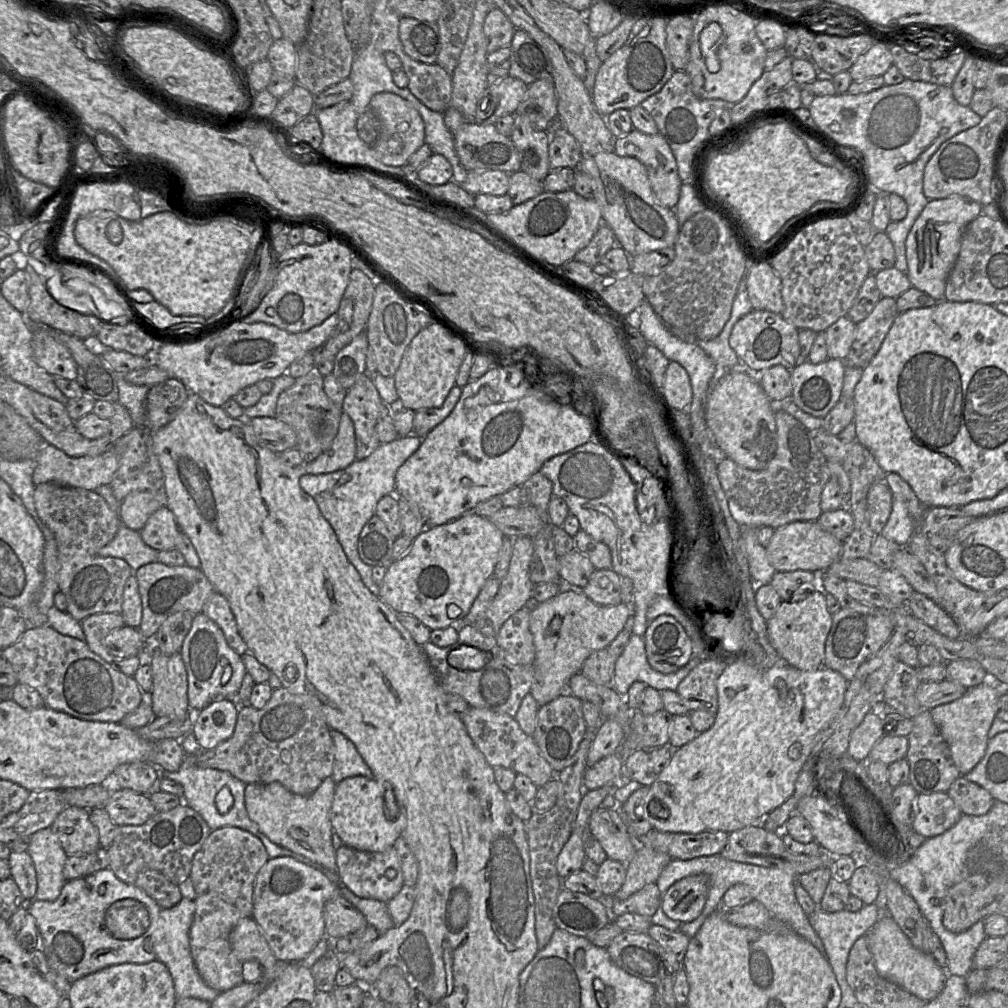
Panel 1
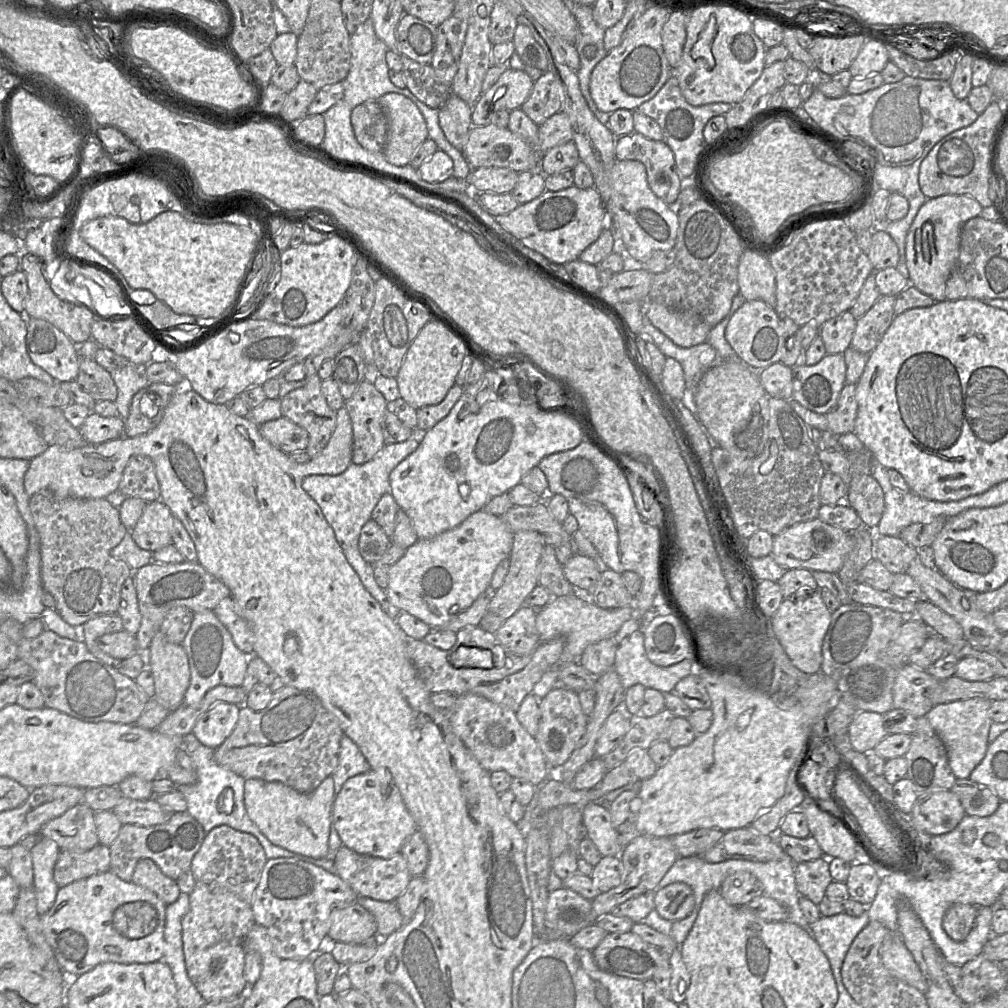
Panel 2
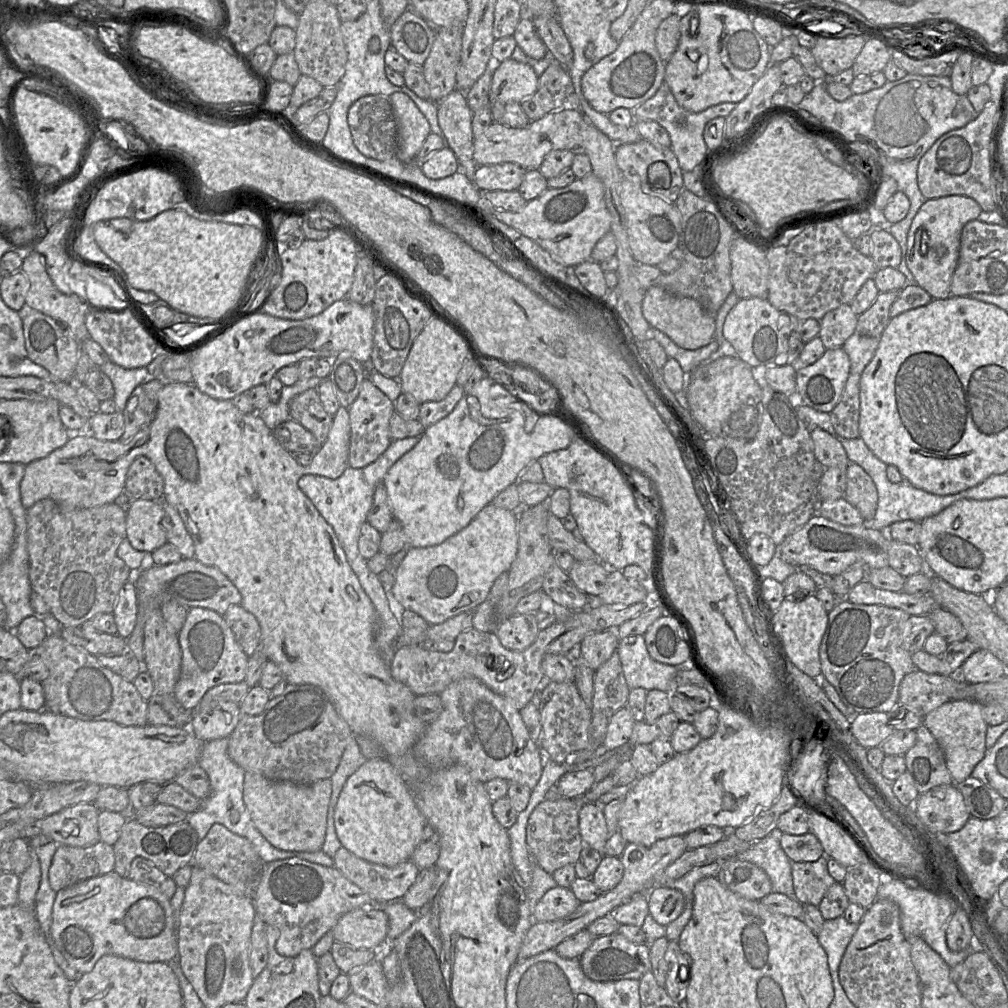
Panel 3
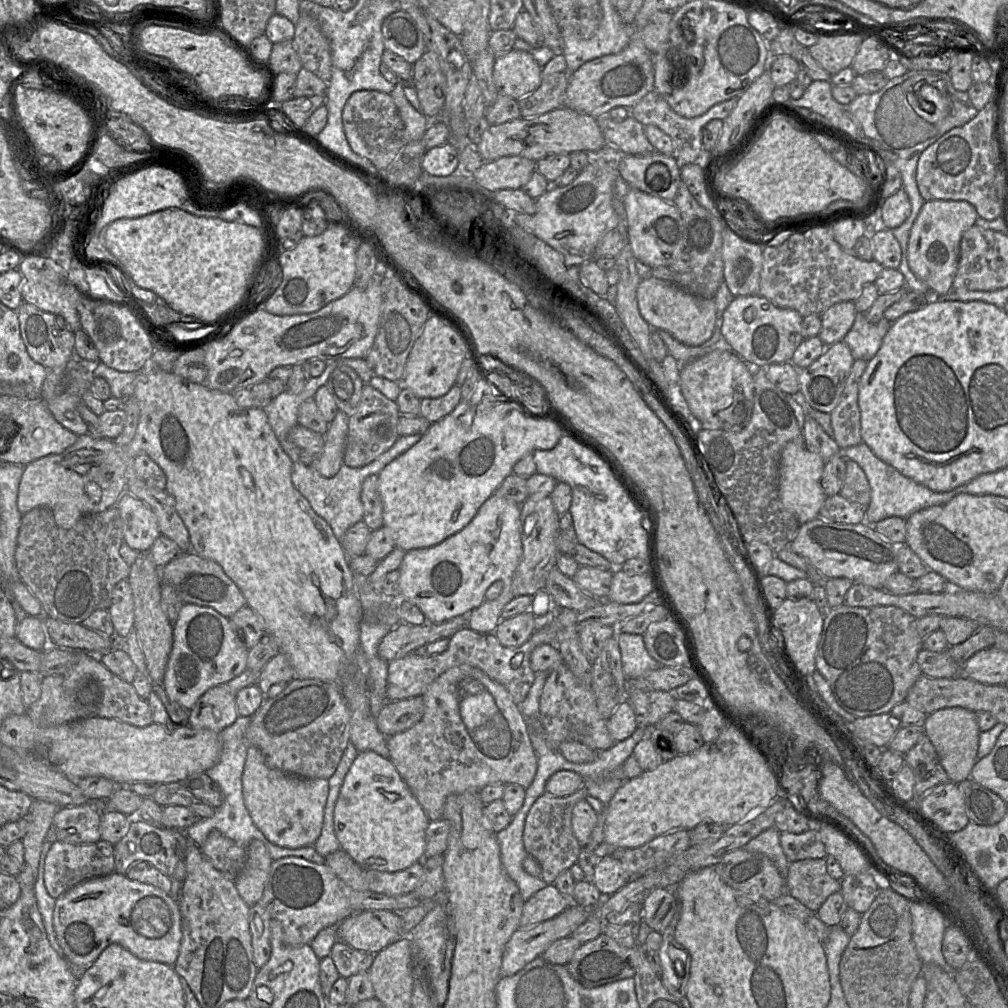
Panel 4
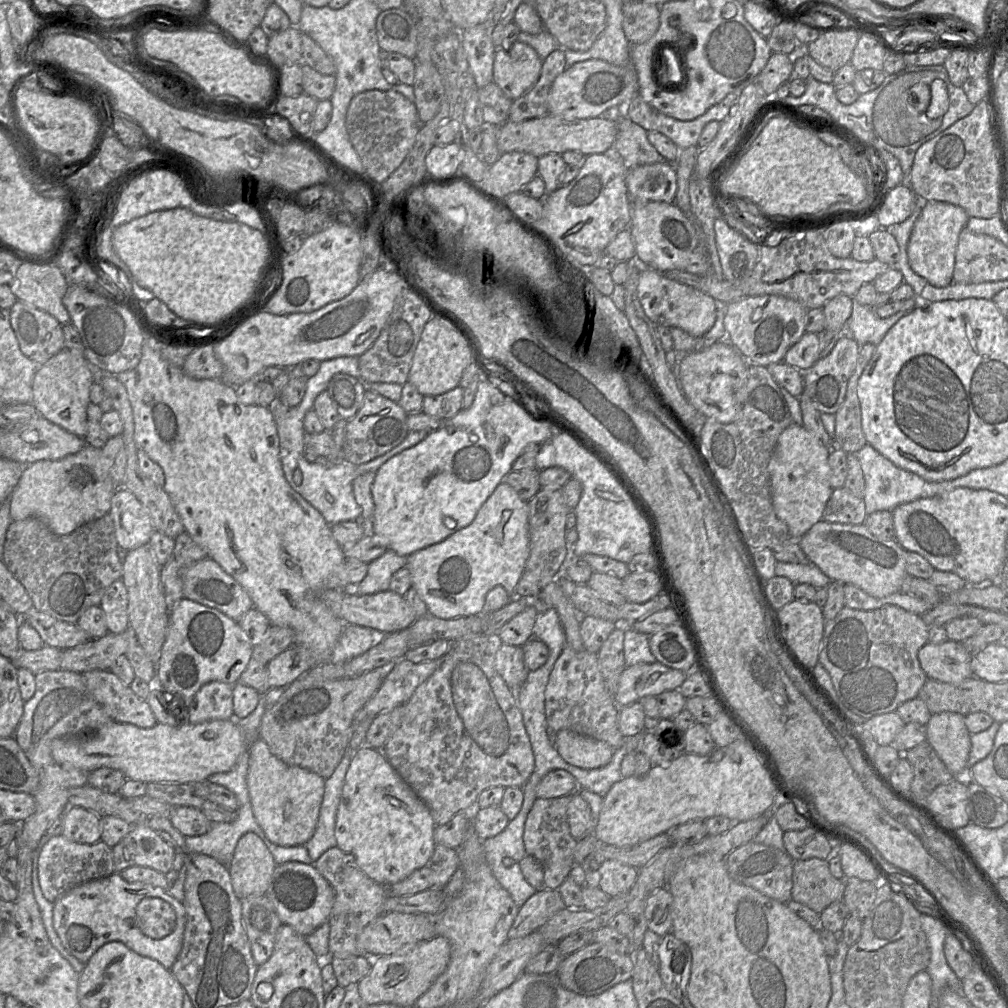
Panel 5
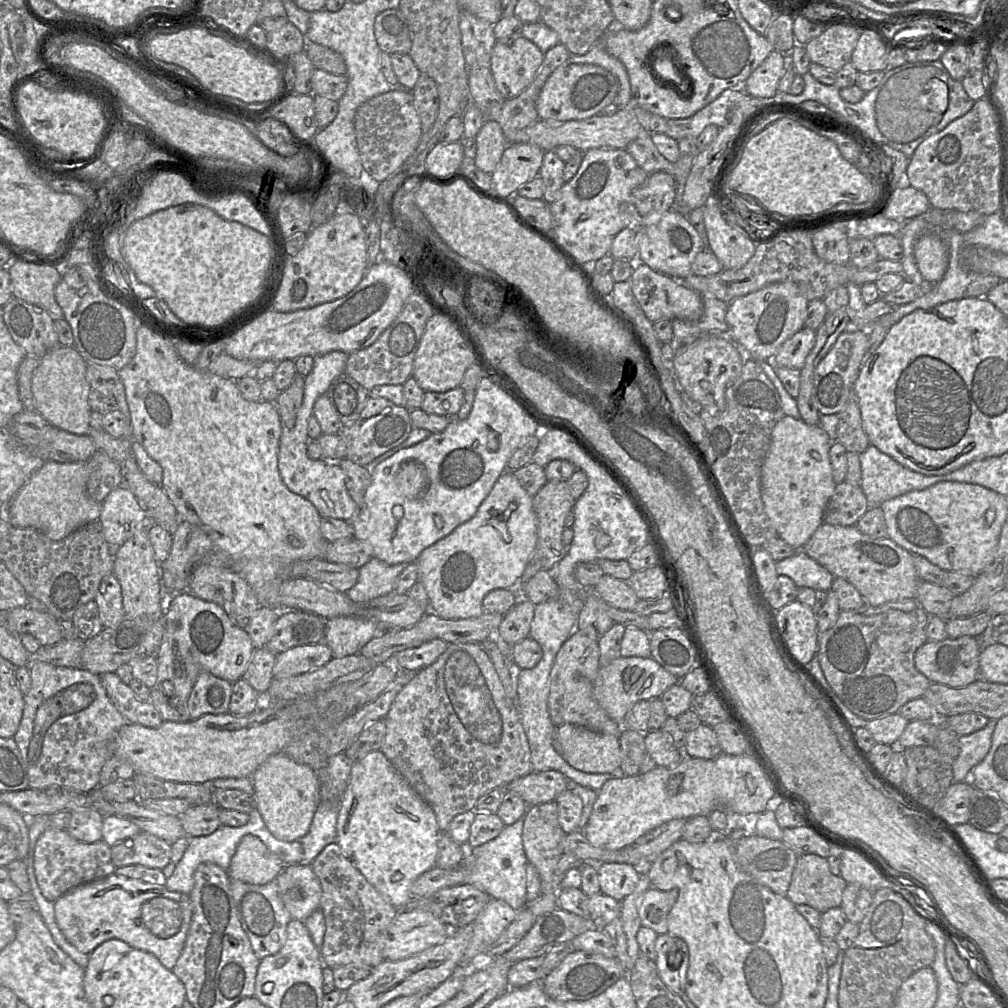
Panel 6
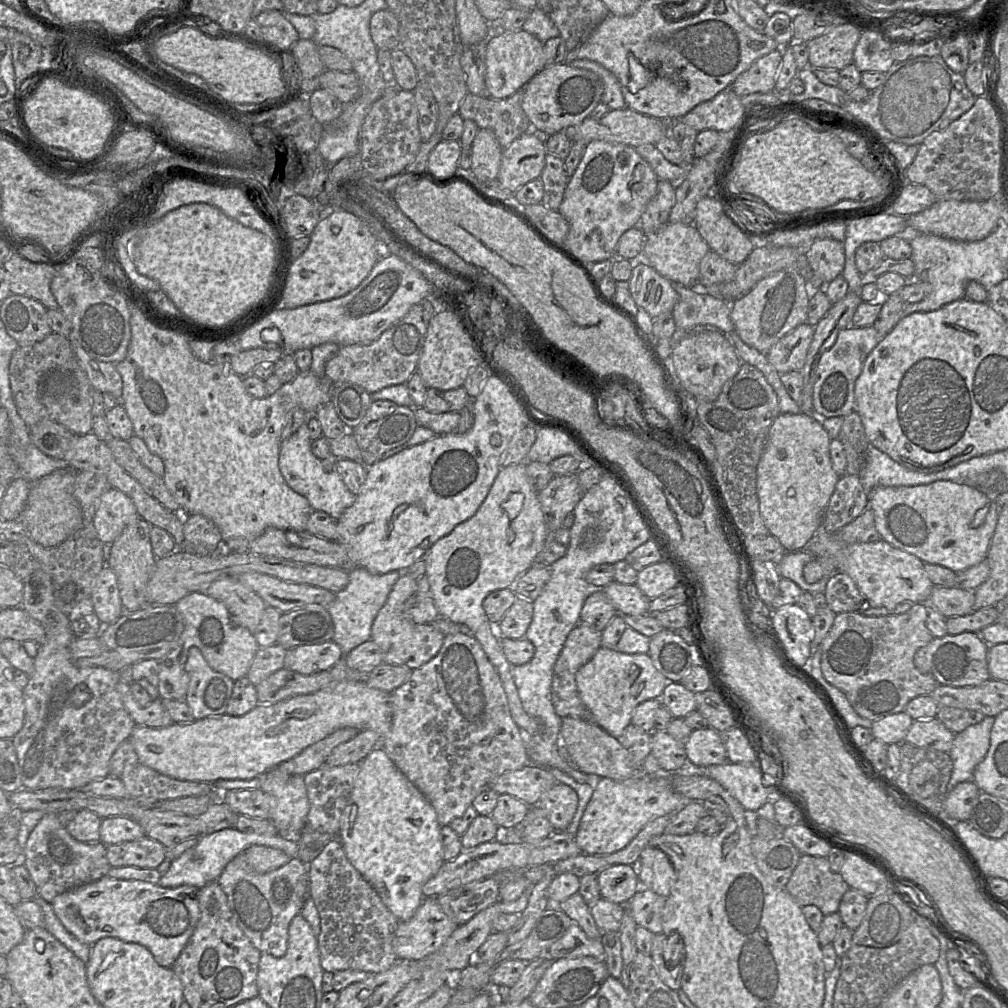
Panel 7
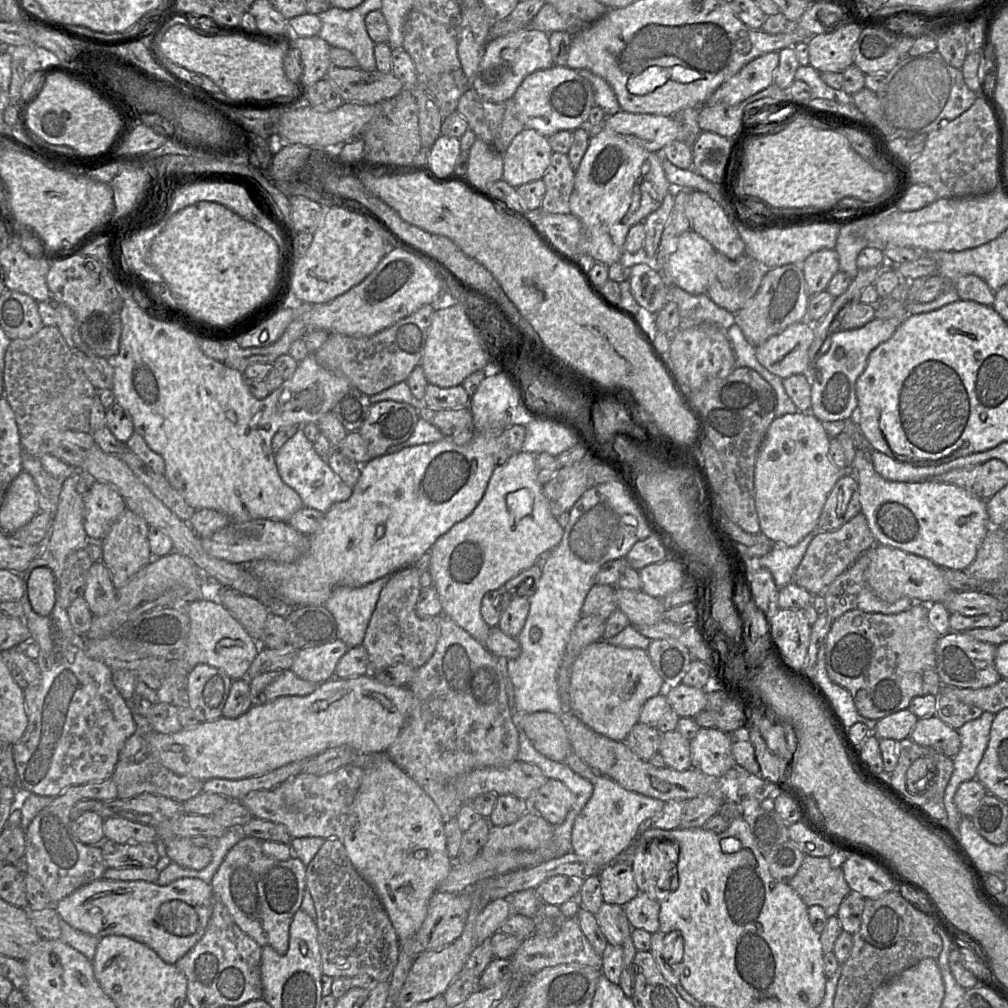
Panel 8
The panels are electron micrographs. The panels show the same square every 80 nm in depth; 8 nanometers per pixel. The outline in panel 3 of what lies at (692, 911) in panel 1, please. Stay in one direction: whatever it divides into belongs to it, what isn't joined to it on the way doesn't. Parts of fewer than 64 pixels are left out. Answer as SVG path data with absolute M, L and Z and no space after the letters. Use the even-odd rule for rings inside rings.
M656 886L648 893L649 914L662 926L678 918L684 906L684 895L677 889Z

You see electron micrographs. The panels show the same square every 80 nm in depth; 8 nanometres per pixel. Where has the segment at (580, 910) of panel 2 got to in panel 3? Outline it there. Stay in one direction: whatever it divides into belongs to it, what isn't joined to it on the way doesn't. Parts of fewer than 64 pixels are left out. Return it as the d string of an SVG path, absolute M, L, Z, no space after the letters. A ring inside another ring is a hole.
M557 885L532 907L532 919L534 922L560 920L572 914L580 904L570 888Z

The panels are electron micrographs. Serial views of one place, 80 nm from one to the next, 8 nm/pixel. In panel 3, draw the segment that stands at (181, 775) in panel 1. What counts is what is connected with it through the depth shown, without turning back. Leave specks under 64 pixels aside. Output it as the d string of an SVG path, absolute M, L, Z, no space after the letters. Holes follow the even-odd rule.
M224 737L206 741L202 745L201 754L197 764L203 768L209 776L211 791L209 796L202 800L200 808L195 812L189 813L187 818L191 827L197 832L199 840L202 840L206 836L212 825L215 823L222 824L232 833L249 840L265 864L275 860L297 857L302 860L320 864L326 867L333 867L333 859L321 850L316 852L281 850L274 847L261 834L254 824L251 815L243 801L245 771L229 757L227 751L228 742L228 737Z

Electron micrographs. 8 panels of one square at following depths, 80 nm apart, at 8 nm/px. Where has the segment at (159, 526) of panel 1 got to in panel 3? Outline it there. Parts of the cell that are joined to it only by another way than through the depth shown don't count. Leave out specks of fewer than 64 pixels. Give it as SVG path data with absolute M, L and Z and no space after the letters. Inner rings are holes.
M133 499L126 508L126 534L132 547L138 551L152 553L167 542L166 532L161 526L164 510L161 501Z

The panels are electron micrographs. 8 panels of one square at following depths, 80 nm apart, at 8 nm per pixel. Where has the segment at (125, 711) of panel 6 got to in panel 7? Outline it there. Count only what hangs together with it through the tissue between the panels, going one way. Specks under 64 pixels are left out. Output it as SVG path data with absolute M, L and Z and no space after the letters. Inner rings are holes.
M119 679L116 689L126 711L136 725L150 728L164 728L173 723L161 699L152 700L148 706L142 707L134 698L130 685Z

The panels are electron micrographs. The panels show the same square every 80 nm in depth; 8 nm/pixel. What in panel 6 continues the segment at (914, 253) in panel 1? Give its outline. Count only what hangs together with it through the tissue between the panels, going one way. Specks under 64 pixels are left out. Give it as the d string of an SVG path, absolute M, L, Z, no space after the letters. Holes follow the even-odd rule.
M924 233L915 246L915 261L923 279L937 284L948 268L948 245L939 234Z

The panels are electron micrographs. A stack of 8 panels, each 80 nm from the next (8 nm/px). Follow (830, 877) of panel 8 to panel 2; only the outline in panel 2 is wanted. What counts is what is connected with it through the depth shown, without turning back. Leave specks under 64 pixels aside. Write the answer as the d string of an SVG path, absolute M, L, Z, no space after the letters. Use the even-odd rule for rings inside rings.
M826 856L796 863L794 875L799 895L816 905L821 902L828 885L833 881L829 871L829 859Z

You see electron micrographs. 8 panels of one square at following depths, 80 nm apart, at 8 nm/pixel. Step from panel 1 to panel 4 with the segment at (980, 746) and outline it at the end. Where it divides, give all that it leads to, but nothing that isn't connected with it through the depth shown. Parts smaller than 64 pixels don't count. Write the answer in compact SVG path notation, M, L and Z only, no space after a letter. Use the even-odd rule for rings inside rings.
M962 707L939 709L927 715L923 730L934 745L950 782L958 784L970 778L971 770L978 760L977 750L980 730L977 724L976 712Z

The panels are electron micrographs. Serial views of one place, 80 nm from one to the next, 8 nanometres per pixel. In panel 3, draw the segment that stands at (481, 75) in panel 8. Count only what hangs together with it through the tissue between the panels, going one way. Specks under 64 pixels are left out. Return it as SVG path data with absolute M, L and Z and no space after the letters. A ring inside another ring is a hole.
M509 58L495 63L492 71L490 102L521 103L537 91L539 77L526 63Z

